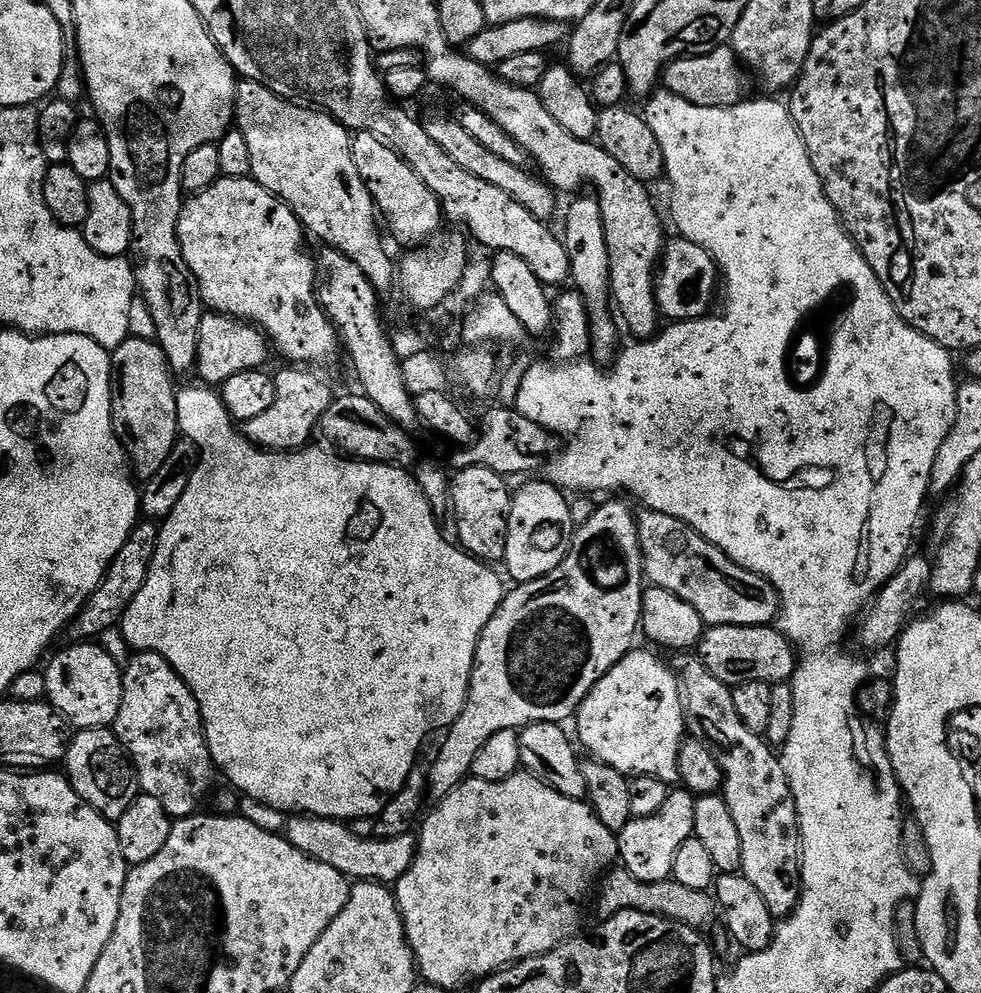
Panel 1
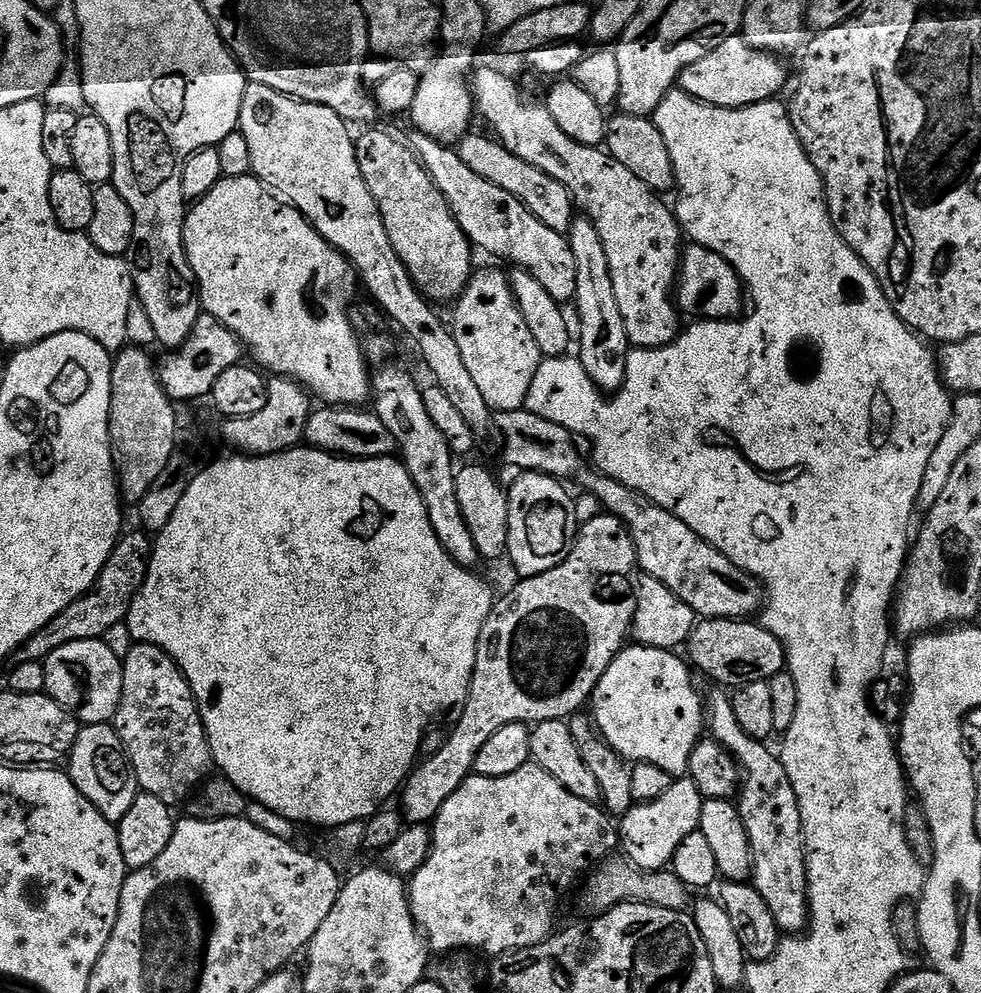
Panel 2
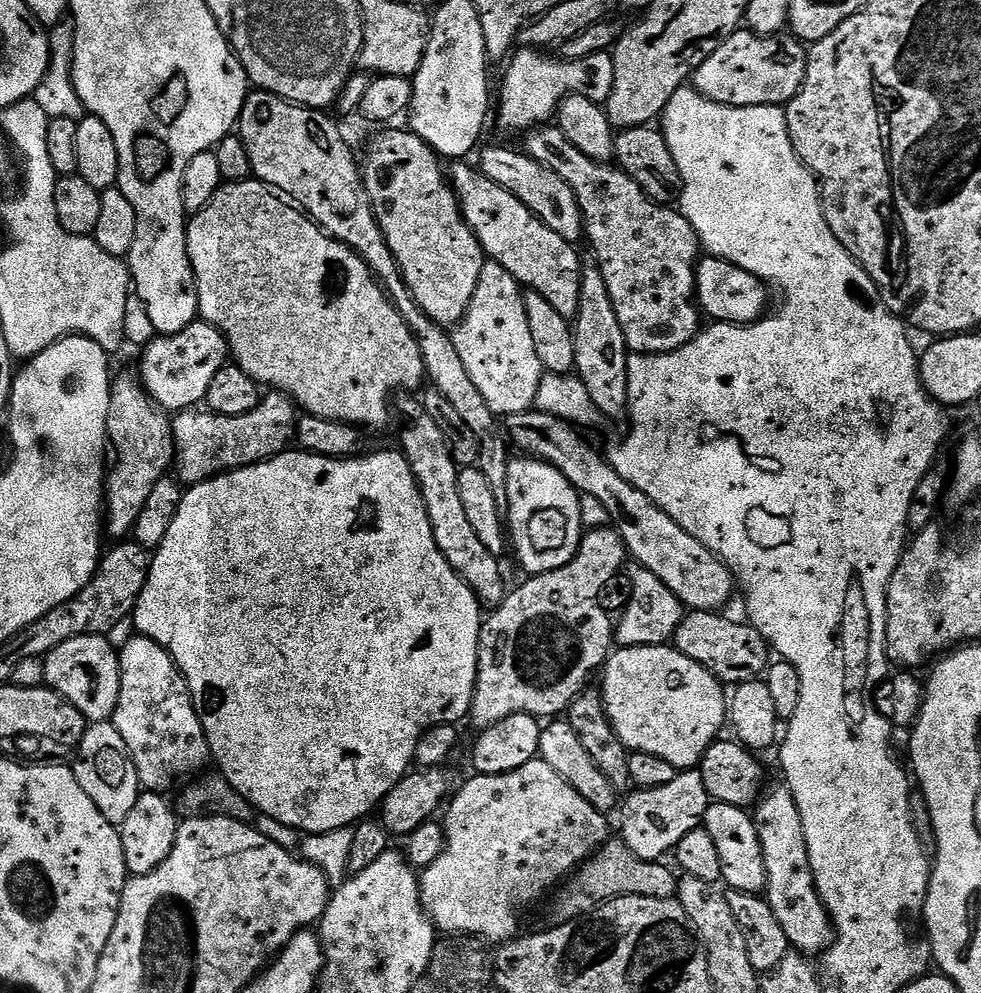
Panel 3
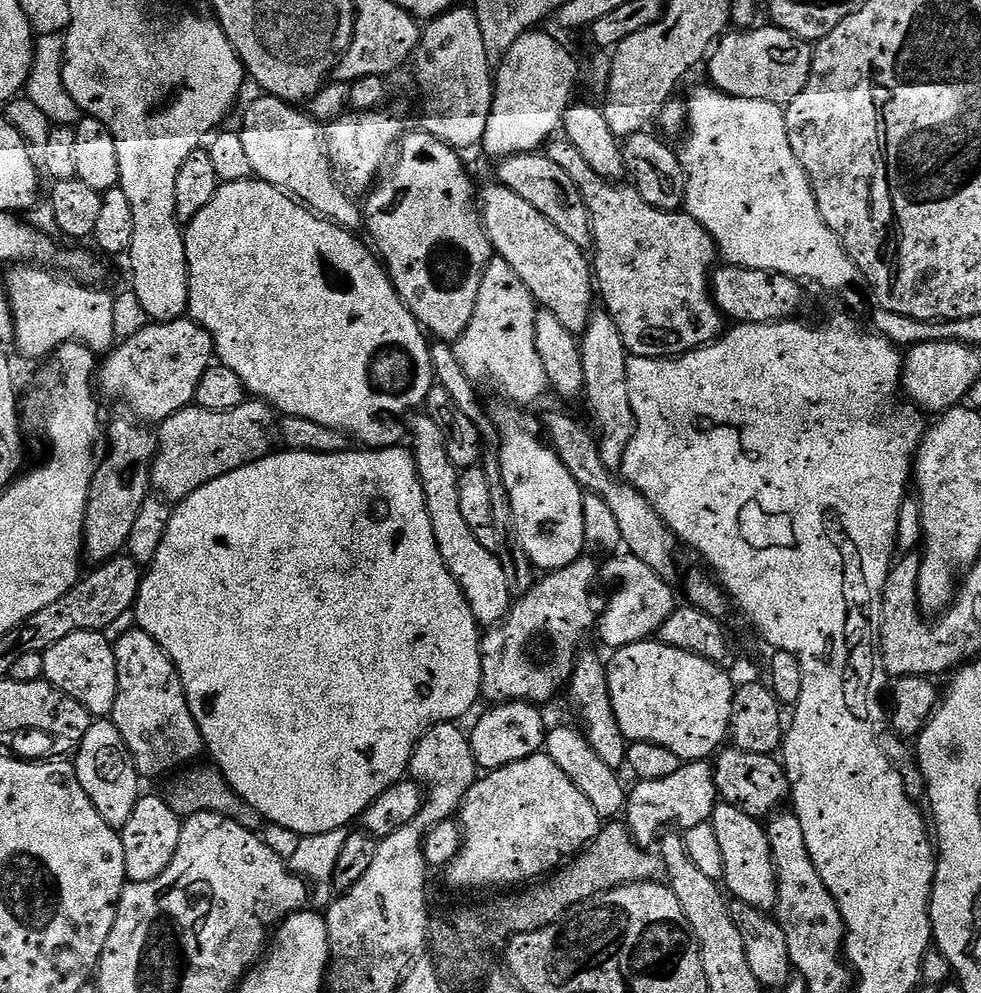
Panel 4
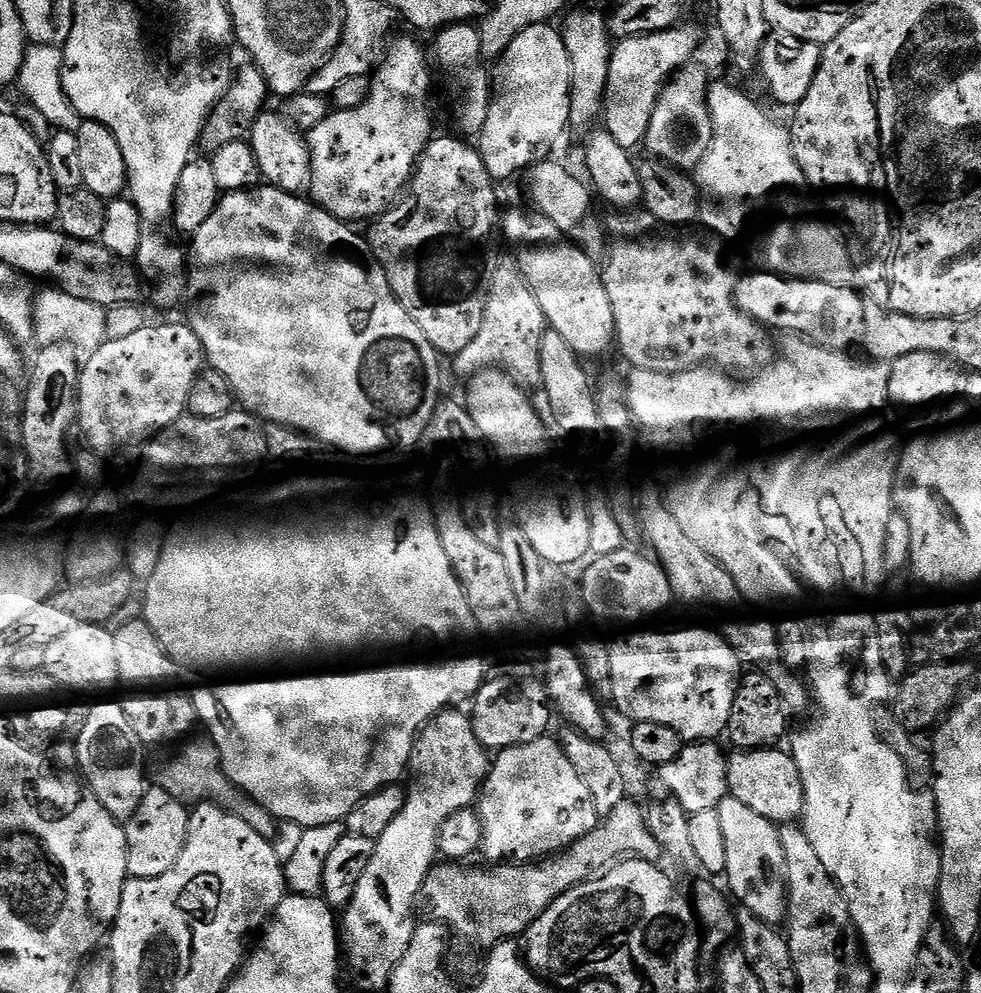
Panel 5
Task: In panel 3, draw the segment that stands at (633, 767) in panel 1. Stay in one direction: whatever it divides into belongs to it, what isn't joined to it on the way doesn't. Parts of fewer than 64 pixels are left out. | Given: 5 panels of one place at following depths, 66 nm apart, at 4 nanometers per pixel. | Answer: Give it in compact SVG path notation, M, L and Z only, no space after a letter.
M675 646L617 647L602 669L603 676L606 714L632 752L654 754L678 770L692 770L726 728L729 697L725 685Z

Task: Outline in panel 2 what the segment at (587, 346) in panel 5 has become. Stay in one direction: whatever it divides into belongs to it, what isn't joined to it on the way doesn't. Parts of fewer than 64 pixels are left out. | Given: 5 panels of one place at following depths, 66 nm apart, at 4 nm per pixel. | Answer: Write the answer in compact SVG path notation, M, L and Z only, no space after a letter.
M413 131L411 133L410 147L420 160L420 165L430 174L434 186L442 190L458 226L466 234L466 238L477 249L489 252L492 256L497 256L500 260L509 260L512 266L526 270L538 278L542 287L550 293L550 298L561 302L572 302L576 299L576 287L578 286L578 273L574 271L574 250L570 250L570 242L567 235L562 232L550 230L540 219L534 218L528 208L522 206L512 194L501 190L499 186L494 186L494 182L486 182L466 162L462 162L459 151L447 143L440 143L433 137L428 137L424 133Z

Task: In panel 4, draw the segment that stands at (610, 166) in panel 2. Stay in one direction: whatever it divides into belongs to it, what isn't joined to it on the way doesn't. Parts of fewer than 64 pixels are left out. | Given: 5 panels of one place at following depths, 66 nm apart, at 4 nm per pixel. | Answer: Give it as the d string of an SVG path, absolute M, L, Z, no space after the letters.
M553 139L547 145L546 154L558 162L566 174L570 174L574 186L578 186L582 194L582 202L586 202L588 217L592 220L592 248L596 252L592 268L598 296L604 299L603 311L614 318L614 326L618 326L618 334L622 334L622 342L629 353L632 356L663 360L685 356L696 348L720 339L726 328L726 320L711 294L710 275L717 263L715 260L718 260L718 249L709 232L687 211L658 210L650 206L642 194L638 194L636 187L623 188L620 184L612 184L616 182L609 182L590 170L586 158L582 158L582 154L578 154L578 150L574 150L567 139Z

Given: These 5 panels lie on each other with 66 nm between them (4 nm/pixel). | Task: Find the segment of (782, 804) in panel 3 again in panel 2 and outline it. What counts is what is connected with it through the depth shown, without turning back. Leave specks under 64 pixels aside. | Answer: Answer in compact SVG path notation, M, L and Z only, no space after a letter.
M712 690L706 696L706 728L711 739L717 740L740 765L742 783L738 789L738 807L740 817L746 826L746 838L750 838L752 851L752 879L758 894L766 906L770 906L770 914L774 914L774 922L778 922L781 933L800 934L808 926L808 871L806 870L806 854L804 853L804 827L802 814L798 806L798 798L794 794L794 786L786 774L783 762L775 751L771 752L765 741L750 738L742 726L738 726L738 718L734 714L731 695L724 690Z

